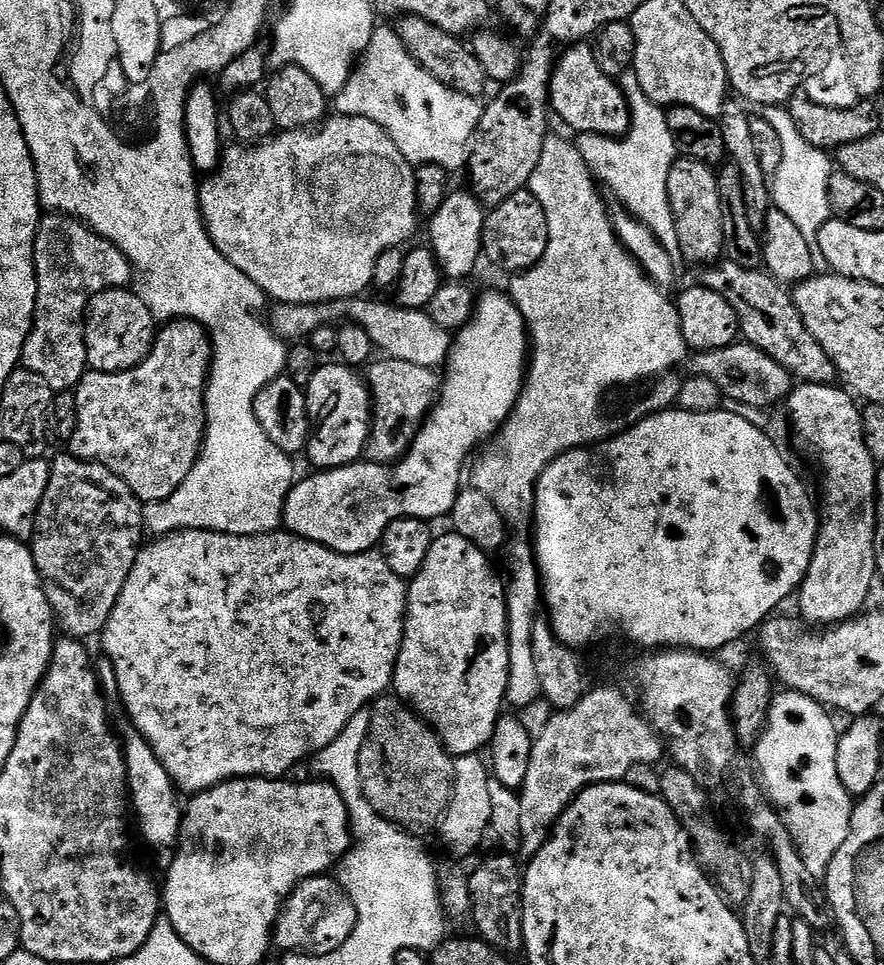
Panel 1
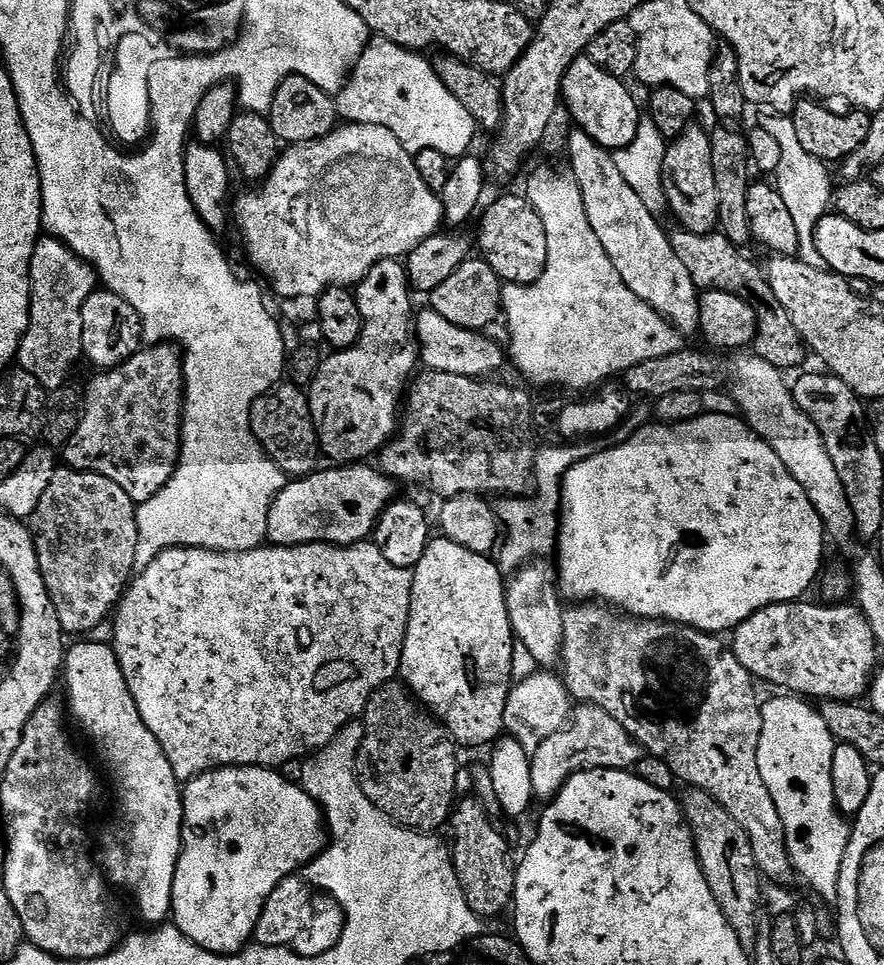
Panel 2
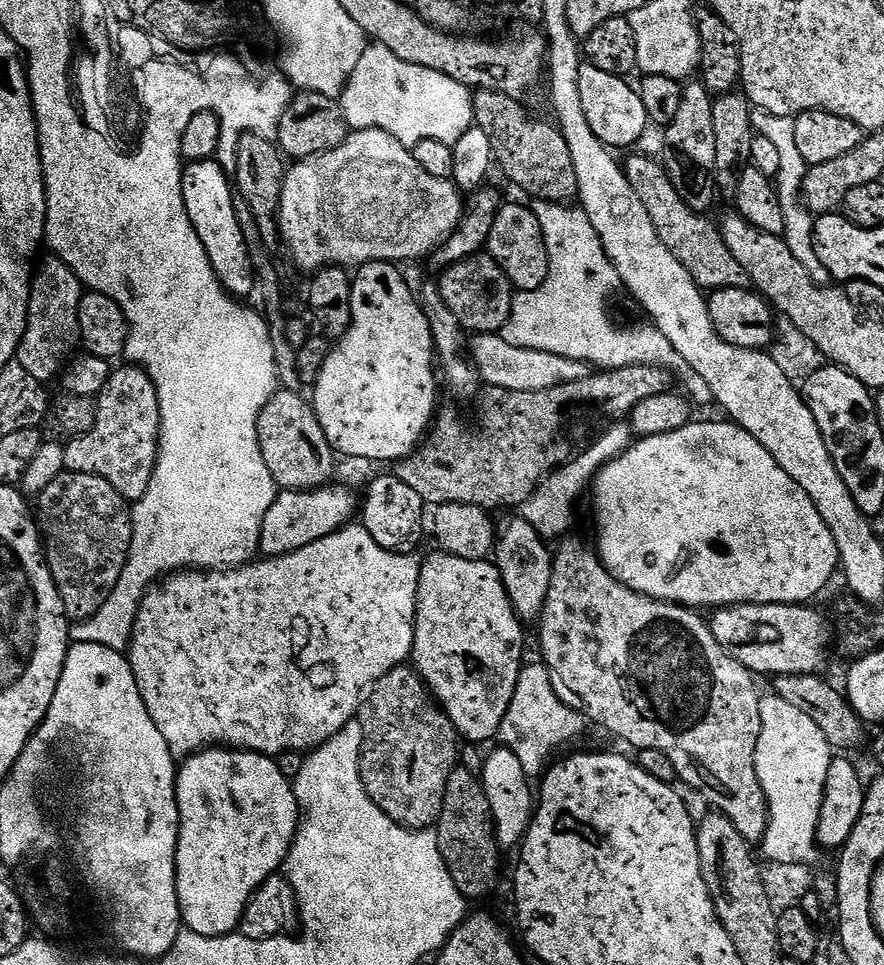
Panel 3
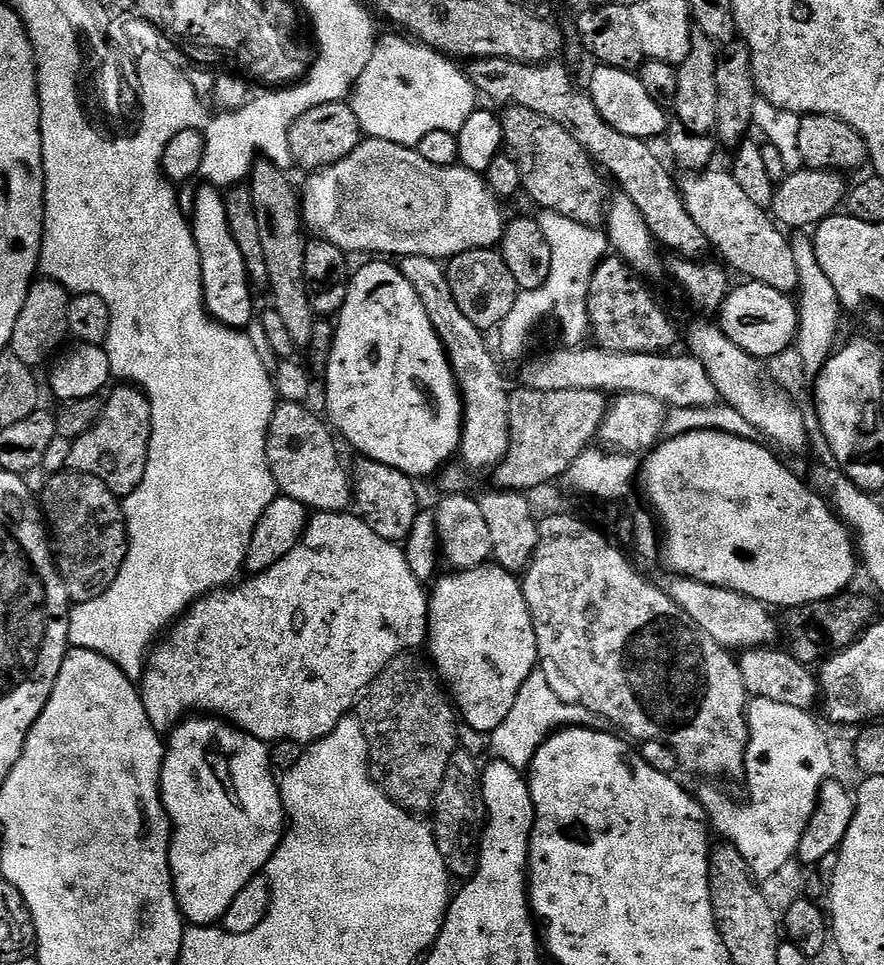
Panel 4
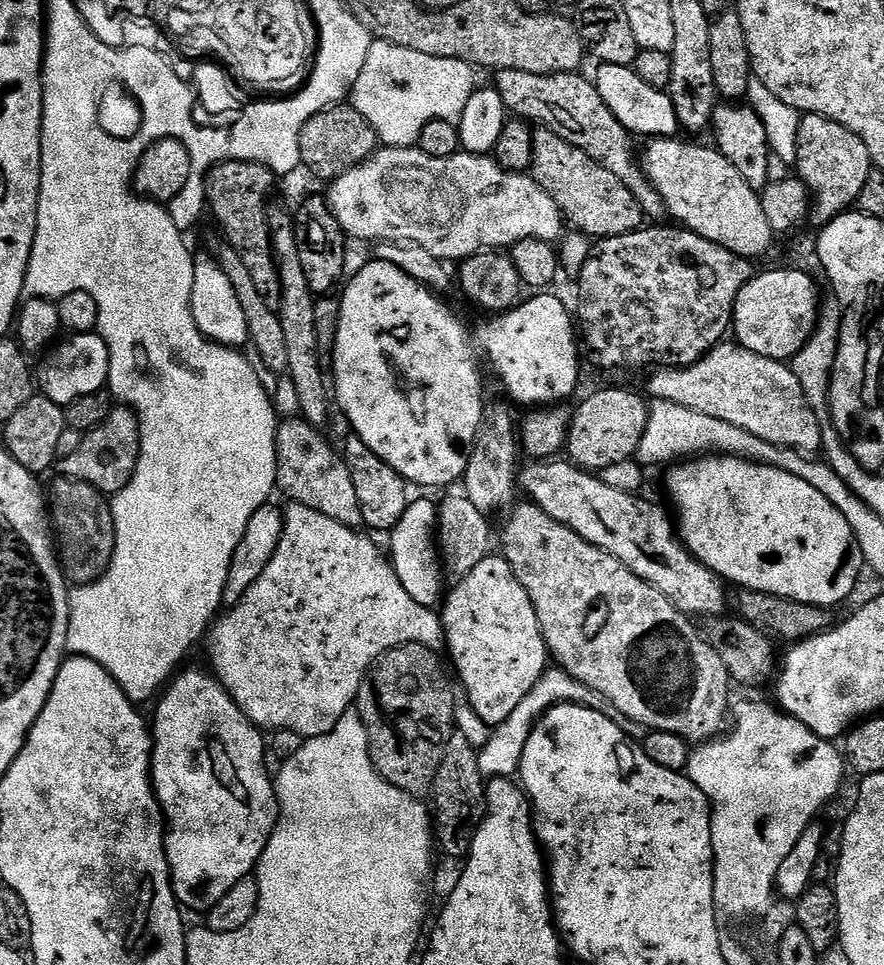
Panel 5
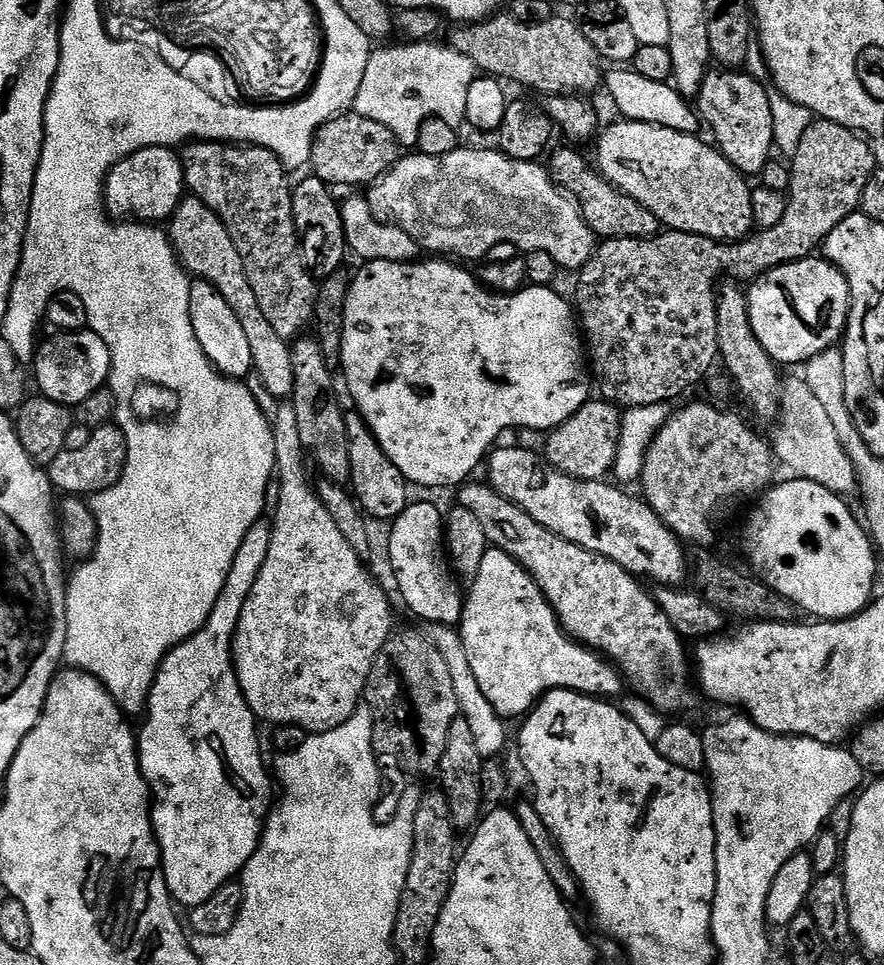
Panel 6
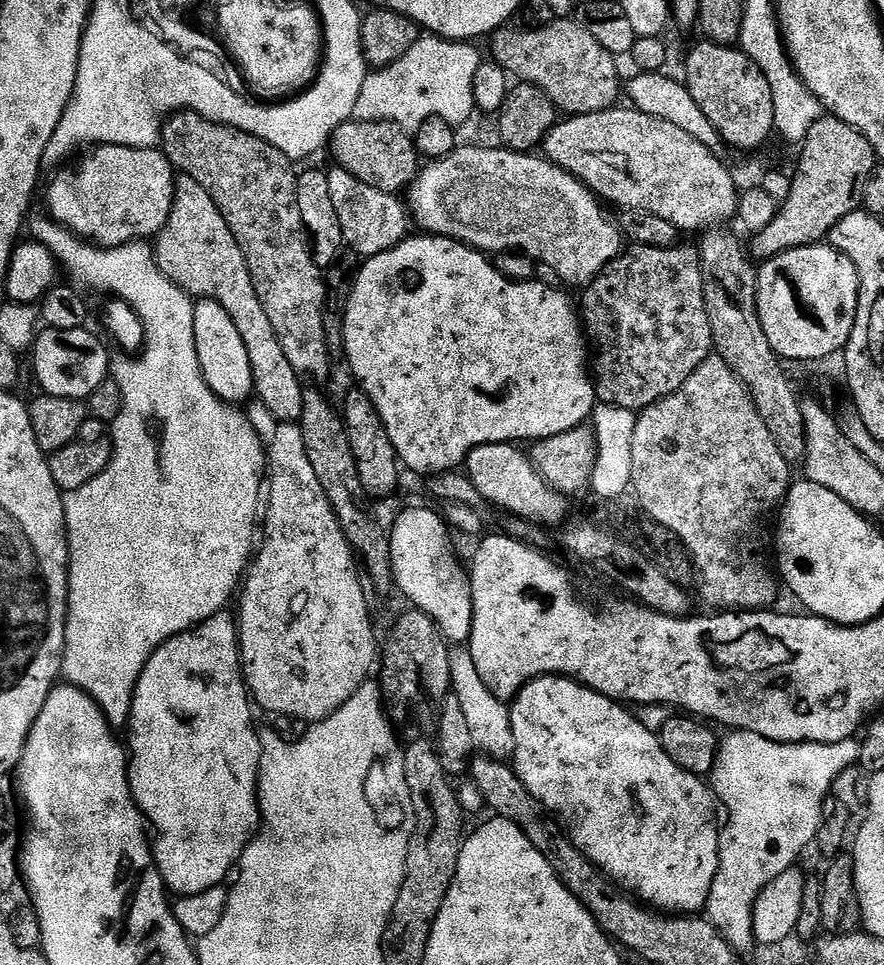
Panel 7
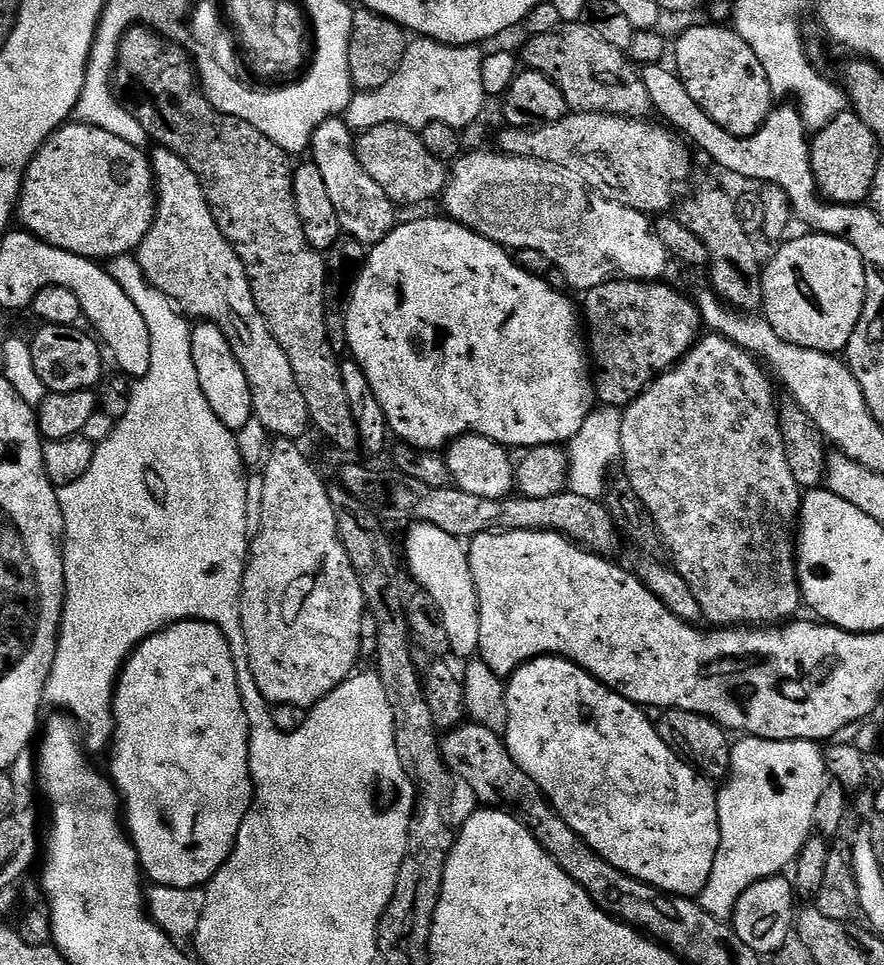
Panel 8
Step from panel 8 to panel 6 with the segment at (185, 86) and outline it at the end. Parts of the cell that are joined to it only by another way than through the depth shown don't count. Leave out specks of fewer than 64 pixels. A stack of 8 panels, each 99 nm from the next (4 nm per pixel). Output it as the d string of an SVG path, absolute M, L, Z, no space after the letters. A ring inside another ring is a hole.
M200 138L183 145L185 185L191 195L206 202L218 214L218 218L222 218L226 230L230 230L230 238L234 238L234 246L238 246L238 254L242 254L246 278L250 278L250 286L254 286L258 306L262 306L262 314L266 314L278 338L295 341L307 333L304 332L307 328L309 331L316 319L318 284L304 259L300 235L296 232L292 209L293 185L288 184L289 169L284 167L271 147L263 148L260 144L223 144L220 140L212 139Z

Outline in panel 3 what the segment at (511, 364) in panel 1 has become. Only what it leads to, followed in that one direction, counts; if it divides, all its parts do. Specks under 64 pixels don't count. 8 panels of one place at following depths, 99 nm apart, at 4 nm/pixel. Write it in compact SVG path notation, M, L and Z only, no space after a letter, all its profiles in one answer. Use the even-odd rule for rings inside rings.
M314 488L310 492L284 490L277 495L276 501L266 510L260 535L260 552L265 557L285 556L310 542L318 542L326 534L334 534L340 528L353 523L358 512L358 496L348 488Z

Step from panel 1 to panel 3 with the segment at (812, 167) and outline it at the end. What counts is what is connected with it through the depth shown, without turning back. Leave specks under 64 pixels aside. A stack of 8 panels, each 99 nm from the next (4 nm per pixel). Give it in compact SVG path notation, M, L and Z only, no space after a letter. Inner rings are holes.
M761 108L755 109L752 113L753 129L759 135L770 138L770 142L777 148L782 161L782 166L778 166L778 174L774 178L776 192L780 195L782 202L782 214L786 218L782 239L790 246L790 254L794 254L794 258L798 258L798 262L802 262L802 266L806 266L813 282L828 286L833 283L832 275L830 270L826 270L826 266L822 266L822 258L818 258L818 250L814 250L814 216L804 205L800 195L802 182L806 178L810 166L798 151L798 142L794 139L795 125L796 121L791 116L775 116Z

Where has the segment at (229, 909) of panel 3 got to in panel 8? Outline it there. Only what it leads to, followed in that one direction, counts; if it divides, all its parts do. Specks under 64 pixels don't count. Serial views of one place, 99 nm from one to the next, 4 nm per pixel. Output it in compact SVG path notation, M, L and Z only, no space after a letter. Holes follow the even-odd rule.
M181 620L178 624L169 624L163 632L148 636L139 644L124 667L120 669L120 678L116 682L116 695L112 697L112 717L116 719L116 735L112 737L110 757L112 756L111 779L122 801L122 812L126 817L126 828L132 844L140 859L143 875L152 879L153 885L161 884L167 888L199 888L207 885L223 864L228 863L230 854L236 845L238 830L252 808L252 775L248 761L248 719L244 709L244 699L238 690L238 674L232 657L232 647L226 642L218 626L205 620Z

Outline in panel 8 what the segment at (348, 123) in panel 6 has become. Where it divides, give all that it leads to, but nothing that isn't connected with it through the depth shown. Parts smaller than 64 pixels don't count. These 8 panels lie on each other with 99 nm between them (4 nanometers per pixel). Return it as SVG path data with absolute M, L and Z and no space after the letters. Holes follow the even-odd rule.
M379 124L373 128L363 129L355 137L354 143L358 162L362 162L362 170L366 170L366 174L370 174L370 178L374 178L374 182L378 182L378 186L382 186L382 190L386 190L392 203L397 206L424 204L427 200L434 199L435 196L437 199L448 187L449 165L445 161L434 158L434 154L430 154L430 150L426 150L426 146L422 146L422 138L415 128L408 128L404 124Z

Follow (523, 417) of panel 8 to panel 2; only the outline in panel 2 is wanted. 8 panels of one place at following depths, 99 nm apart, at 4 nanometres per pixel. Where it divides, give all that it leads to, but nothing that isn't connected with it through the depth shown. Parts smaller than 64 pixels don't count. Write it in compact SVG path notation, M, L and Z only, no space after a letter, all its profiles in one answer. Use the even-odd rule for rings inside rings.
M399 259L378 262L365 274L355 293L364 319L362 334L354 346L333 351L310 384L312 420L316 423L320 452L341 465L375 457L396 435L401 397L418 368L413 293L405 265Z

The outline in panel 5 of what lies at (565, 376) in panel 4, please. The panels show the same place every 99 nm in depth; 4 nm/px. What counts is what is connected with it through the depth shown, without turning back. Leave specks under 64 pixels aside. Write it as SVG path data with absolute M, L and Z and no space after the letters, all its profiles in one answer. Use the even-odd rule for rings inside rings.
M721 342L688 368L661 368L651 375L647 395L652 400L665 399L666 402L678 403L698 414L709 415L721 422L738 426L739 429L778 447L794 448L803 454L821 451L822 430L818 426L818 418L814 418L814 410L810 410L810 402L806 402L806 394L802 394L802 386L798 386L798 378L785 361L754 354L735 342Z

